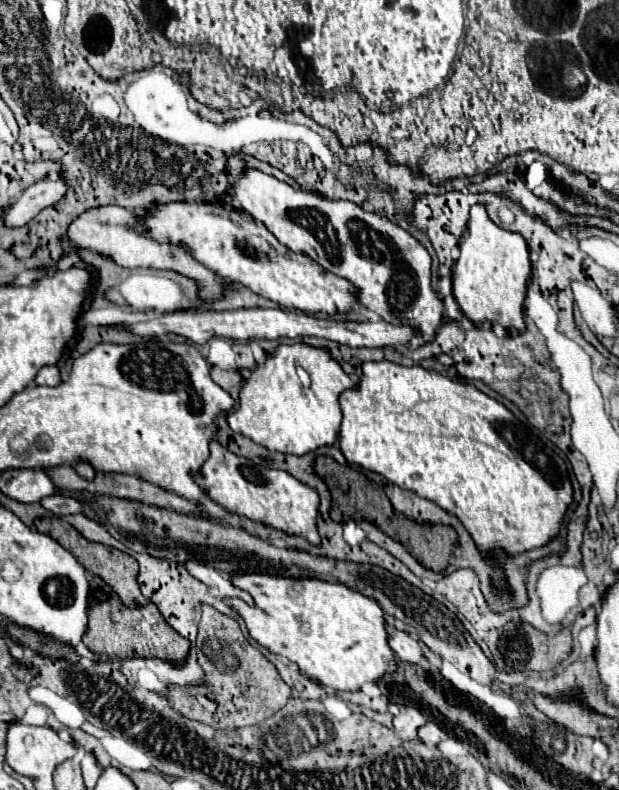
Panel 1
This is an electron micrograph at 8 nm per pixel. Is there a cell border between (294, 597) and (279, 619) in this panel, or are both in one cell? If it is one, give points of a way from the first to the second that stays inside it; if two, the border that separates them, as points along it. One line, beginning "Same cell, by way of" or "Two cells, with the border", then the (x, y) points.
Same cell, by way of (281, 608)

